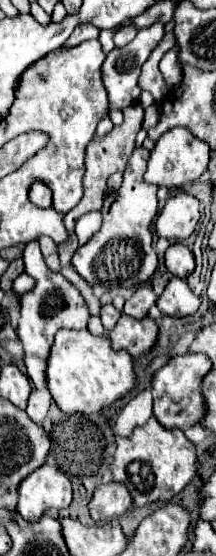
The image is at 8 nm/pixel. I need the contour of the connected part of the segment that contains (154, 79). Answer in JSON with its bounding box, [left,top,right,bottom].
[138,33,176,103]

